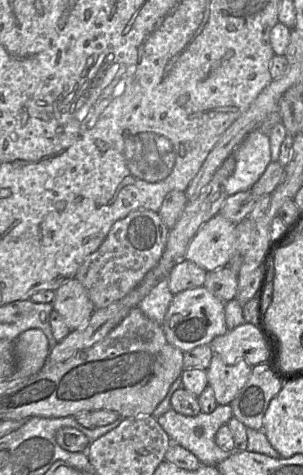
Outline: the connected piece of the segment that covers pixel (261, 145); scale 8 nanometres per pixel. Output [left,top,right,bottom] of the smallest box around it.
[225,128,271,196]

